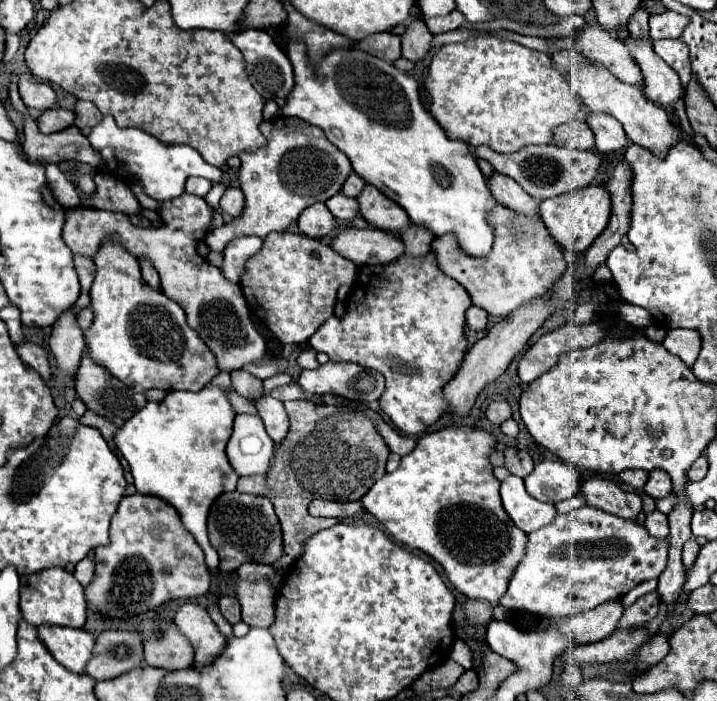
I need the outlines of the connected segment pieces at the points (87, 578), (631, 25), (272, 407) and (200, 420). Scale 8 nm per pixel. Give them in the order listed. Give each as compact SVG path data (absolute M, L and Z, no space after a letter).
M84 557L80 563L76 563L76 571L74 571L74 577L80 581L80 585L88 585L94 577L94 561Z
M638 7L636 13L628 21L628 31L632 37L648 37L648 17L650 13L644 7Z
M270 395L260 397L256 401L256 409L258 409L258 415L262 417L262 421L266 425L266 431L272 437L272 441L280 443L288 433L288 415L284 411L282 401L278 401Z
M224 371L198 393L170 391L162 403L147 402L114 437L118 451L130 465L136 491L162 497L162 501L168 501L178 511L184 527L202 547L208 569L218 567L218 555L208 543L206 533L208 509L218 495L236 491L238 481L224 451L234 421L234 411L224 395L224 389L230 385L230 373Z

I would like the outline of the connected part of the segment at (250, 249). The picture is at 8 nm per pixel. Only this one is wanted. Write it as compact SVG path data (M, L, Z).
M244 235L238 239L232 239L224 249L224 263L222 273L230 281L240 281L240 275L244 271L244 263L248 257L252 257L262 247L262 239L256 235Z

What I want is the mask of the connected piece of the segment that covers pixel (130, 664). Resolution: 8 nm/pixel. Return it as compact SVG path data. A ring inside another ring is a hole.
M104 631L96 637L94 657L86 665L86 673L96 681L106 681L138 667L146 667L144 639L140 633Z

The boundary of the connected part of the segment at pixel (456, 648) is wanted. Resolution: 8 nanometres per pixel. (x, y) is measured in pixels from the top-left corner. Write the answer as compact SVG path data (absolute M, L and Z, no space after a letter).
M455 640L449 657L462 665L466 670L473 668L474 655L464 640Z

